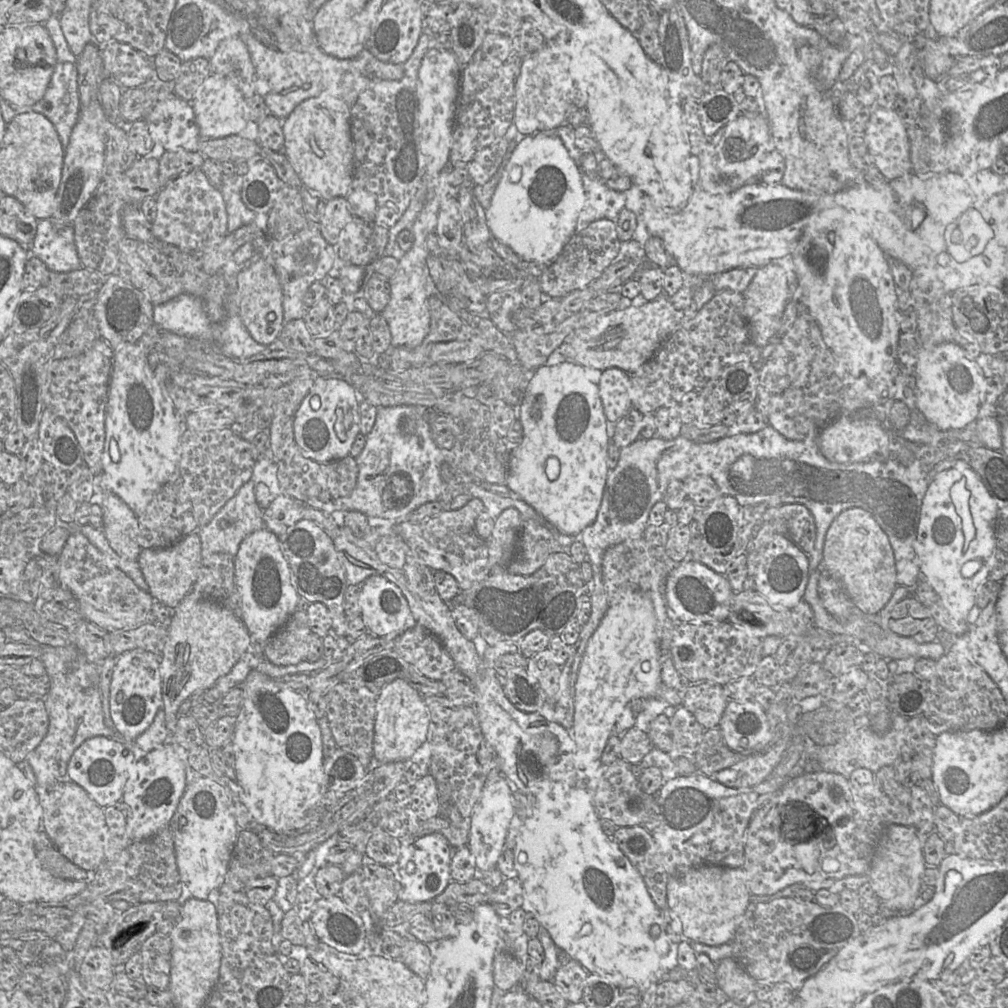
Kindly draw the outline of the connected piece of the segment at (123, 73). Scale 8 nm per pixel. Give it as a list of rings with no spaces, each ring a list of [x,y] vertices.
[[[110,41],[101,50],[105,78],[113,79],[123,89],[130,89],[144,84],[155,76],[155,56],[149,56],[134,49],[130,44]]]

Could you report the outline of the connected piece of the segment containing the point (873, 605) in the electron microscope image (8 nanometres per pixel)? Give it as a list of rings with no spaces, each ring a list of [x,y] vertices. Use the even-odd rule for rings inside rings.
[[[859,507],[842,511],[831,523],[823,547],[822,569],[836,579],[854,605],[868,615],[878,614],[897,587],[889,539],[873,515]]]

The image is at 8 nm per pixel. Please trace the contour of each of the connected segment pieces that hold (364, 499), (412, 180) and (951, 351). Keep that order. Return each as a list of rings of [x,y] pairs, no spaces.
[[[410,405],[378,407],[374,426],[366,436],[364,449],[355,460],[358,465],[357,484],[350,496],[344,499],[342,512],[359,511],[368,517],[392,520],[406,520],[421,505],[439,500],[443,482],[440,475],[441,464],[447,462],[457,467],[457,455],[453,448],[439,448],[432,439],[427,422]]]
[[[434,47],[425,54],[419,68],[417,78],[408,78],[404,73],[404,77],[399,80],[377,81],[360,94],[351,111],[353,176],[350,189],[346,196],[349,209],[355,218],[359,218],[368,224],[384,225],[385,227],[390,228],[402,217],[418,189],[425,192],[425,202],[427,193],[428,198],[432,198],[434,196],[434,186],[436,186],[436,180],[439,177],[440,172],[448,166],[448,158],[452,143],[456,98],[459,94],[460,86],[460,68],[462,67],[463,66],[460,66],[451,50],[443,49],[442,47]]]
[[[953,342],[924,347],[918,354],[916,406],[925,419],[942,431],[962,429],[978,418],[985,402],[986,376],[966,351]]]

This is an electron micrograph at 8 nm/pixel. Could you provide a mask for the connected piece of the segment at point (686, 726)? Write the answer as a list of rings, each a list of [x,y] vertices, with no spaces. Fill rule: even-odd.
[[[679,706],[670,719],[673,750],[668,753],[673,759],[679,756],[690,756],[696,752],[705,728],[683,706]]]

